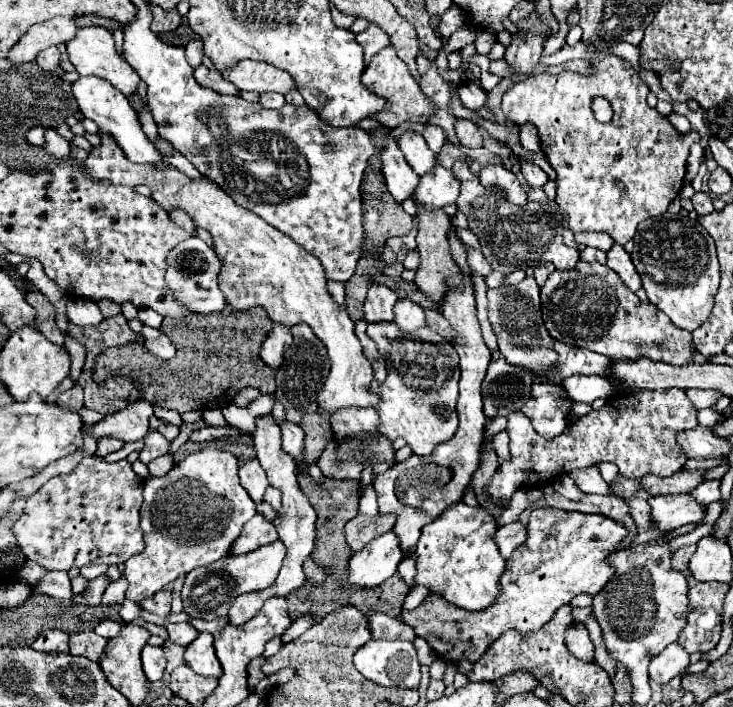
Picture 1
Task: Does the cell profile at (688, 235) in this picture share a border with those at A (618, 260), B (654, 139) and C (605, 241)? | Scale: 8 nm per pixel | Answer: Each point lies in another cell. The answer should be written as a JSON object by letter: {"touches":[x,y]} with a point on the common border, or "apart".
{"A":{"touches":[636,270]},"B":{"touches":[646,219]},"C":"apart"}

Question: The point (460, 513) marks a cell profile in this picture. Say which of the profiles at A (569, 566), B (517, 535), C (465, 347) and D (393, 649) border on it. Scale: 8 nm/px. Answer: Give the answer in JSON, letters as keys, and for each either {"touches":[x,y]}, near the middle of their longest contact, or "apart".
{"A":{"touches":[468,609]},"B":{"touches":[497,546]},"C":{"touches":[432,521]},"D":"apart"}

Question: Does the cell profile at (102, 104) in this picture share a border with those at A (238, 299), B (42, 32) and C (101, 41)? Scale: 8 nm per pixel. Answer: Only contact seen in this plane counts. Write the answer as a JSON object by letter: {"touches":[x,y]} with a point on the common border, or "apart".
{"A":{"touches":[124,153]},"B":"apart","C":{"touches":[107,81]}}

